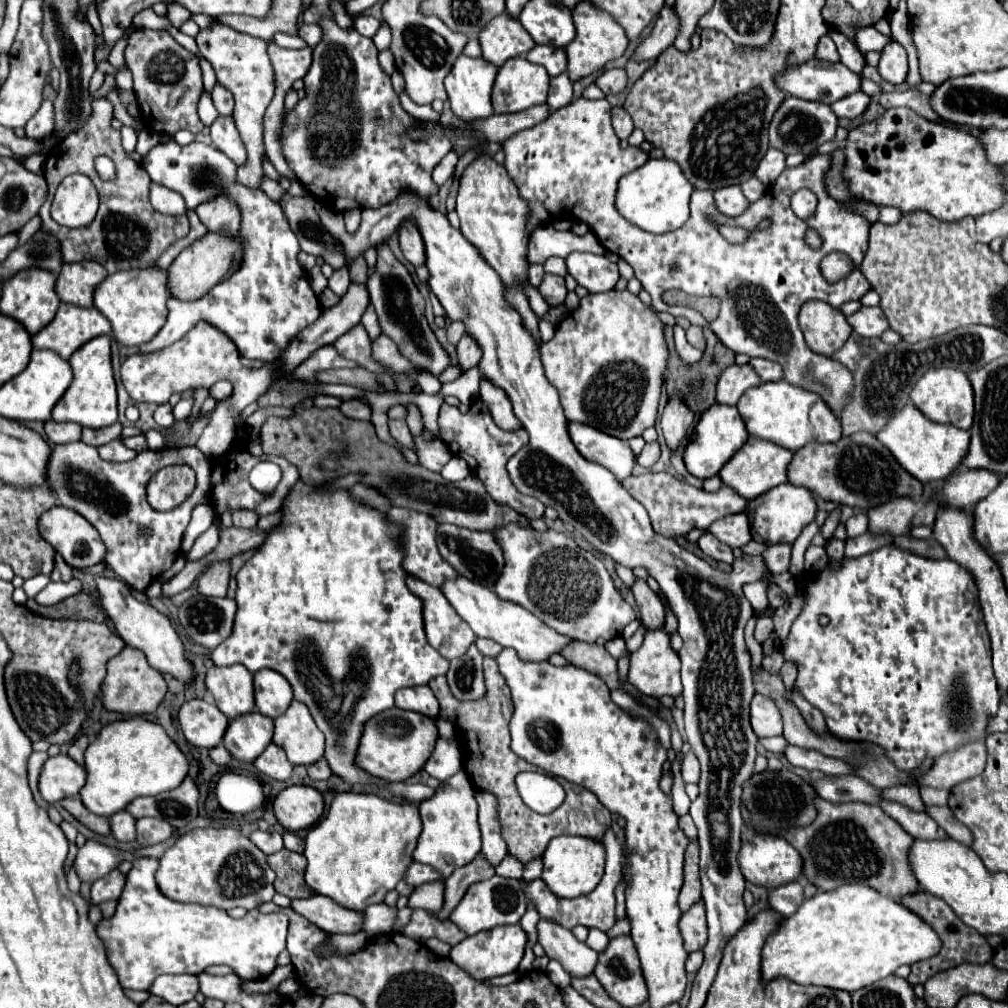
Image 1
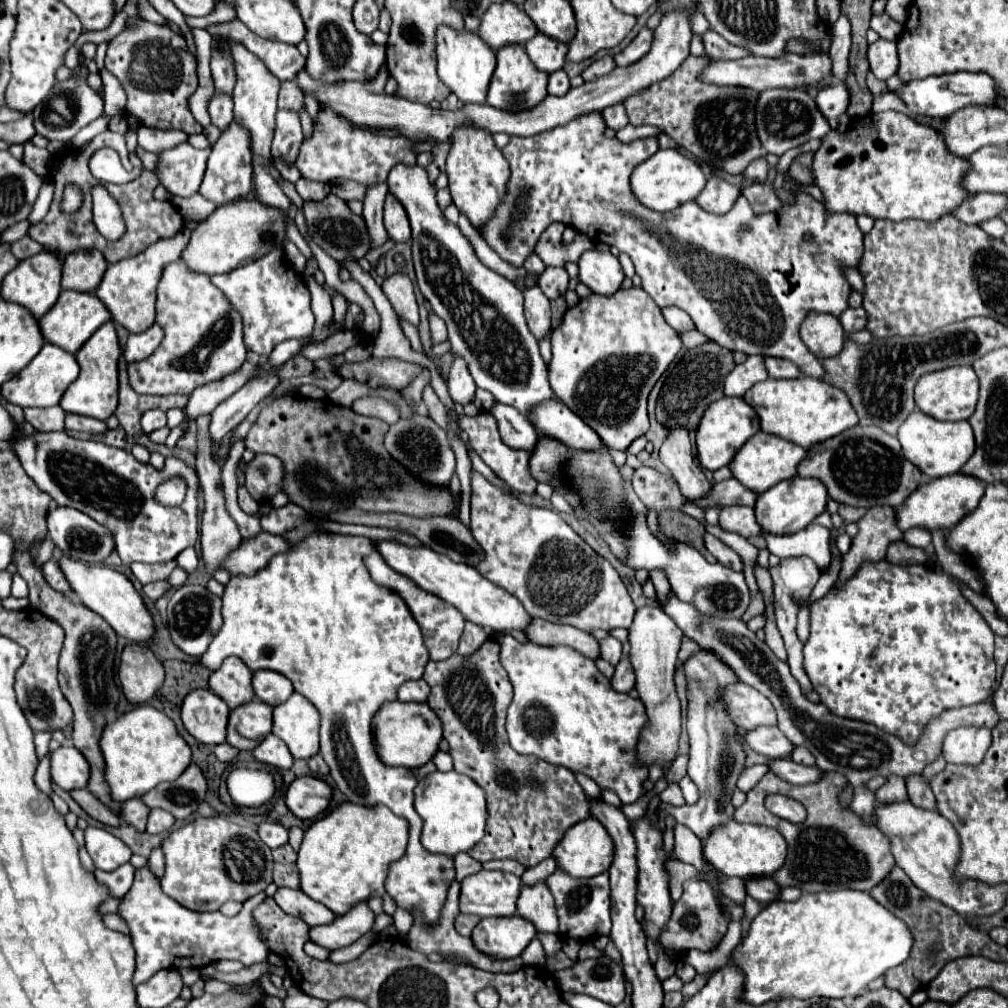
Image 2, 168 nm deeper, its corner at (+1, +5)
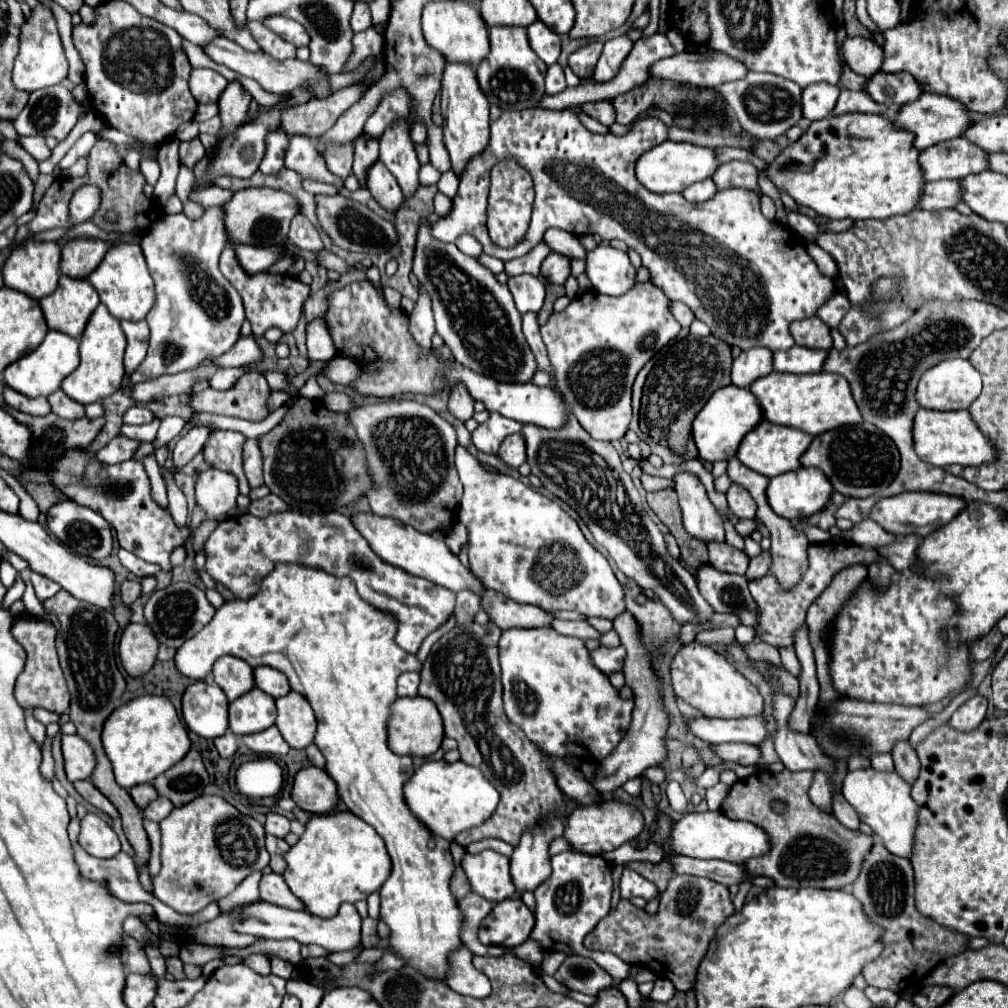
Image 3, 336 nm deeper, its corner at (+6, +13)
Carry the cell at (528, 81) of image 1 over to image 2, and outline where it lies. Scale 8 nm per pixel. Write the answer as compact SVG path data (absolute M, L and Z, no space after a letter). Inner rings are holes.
M503 46L503 50L497 50L497 68L493 72L485 102L499 110L527 110L547 96L547 76L547 72L539 70L529 60L523 46Z

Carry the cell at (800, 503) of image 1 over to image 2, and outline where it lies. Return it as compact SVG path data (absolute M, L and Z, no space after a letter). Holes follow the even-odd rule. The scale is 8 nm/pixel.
M795 476L791 480L783 480L771 486L769 490L757 496L755 518L761 530L767 534L779 534L779 536L795 534L803 530L807 524L811 524L825 510L825 504L827 504L827 490L819 480Z

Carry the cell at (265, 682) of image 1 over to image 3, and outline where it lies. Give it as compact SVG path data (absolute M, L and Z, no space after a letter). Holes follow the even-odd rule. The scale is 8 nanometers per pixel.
M258 666L254 670L254 680L256 680L256 686L262 692L270 694L272 698L280 698L280 696L286 696L290 692L290 682L288 682L286 674L276 670L276 668Z

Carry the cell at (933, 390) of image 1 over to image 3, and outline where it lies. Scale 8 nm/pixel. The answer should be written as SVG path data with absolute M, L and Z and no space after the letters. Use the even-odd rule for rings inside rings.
M946 360L934 368L928 368L916 390L916 400L922 408L930 410L964 410L968 408L982 392L982 378L978 370L968 360Z

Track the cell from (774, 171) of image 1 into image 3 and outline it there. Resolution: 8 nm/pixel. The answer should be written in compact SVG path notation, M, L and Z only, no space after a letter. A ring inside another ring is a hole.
M732 160L732 162L720 164L718 170L714 172L714 184L718 190L746 188L746 190L754 190L754 192L758 192L758 196L762 196L760 186L758 186L758 170L750 162Z

